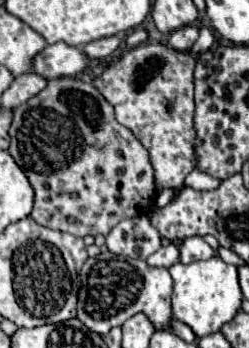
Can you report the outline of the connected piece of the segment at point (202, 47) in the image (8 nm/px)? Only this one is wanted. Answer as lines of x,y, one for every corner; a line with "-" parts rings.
201,28
201,34
199,34
199,38
197,38
197,42
193,44
191,50
193,50
195,54
201,54
201,52
209,50
211,44
213,44
213,34
211,34
211,30
209,30
209,28

